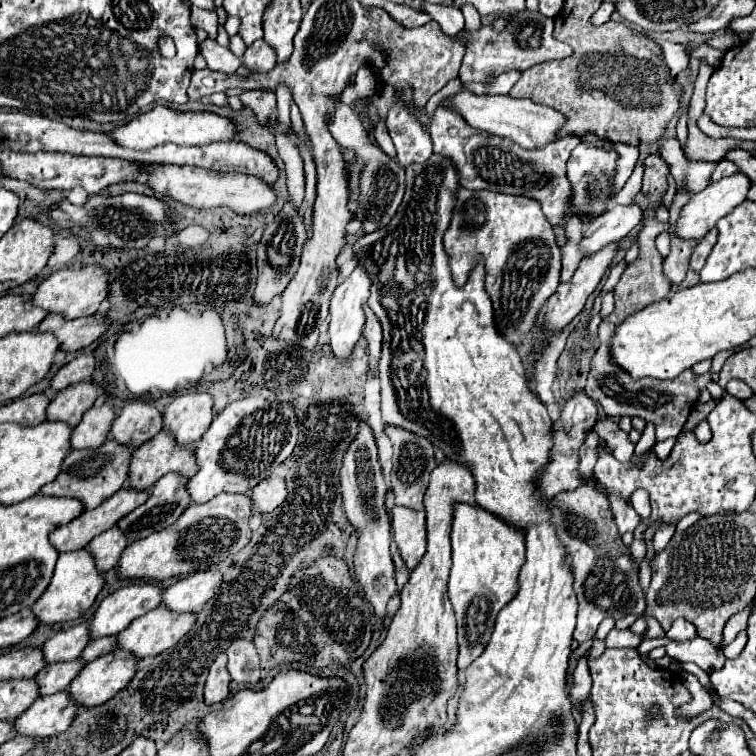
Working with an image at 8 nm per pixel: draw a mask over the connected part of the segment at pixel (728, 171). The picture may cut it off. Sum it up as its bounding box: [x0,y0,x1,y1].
[712,159,740,181]

